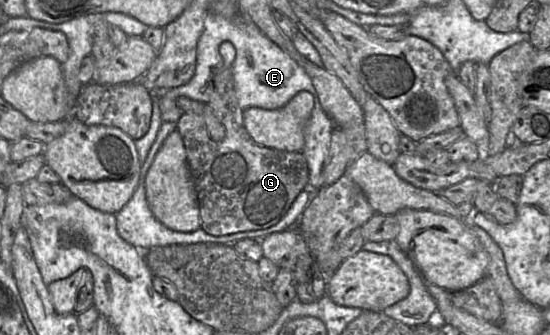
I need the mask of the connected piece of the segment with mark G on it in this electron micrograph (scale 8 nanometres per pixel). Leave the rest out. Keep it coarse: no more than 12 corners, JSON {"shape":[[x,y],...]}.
{"shape":[[230,42],[201,115],[177,122],[213,236],[276,225],[309,187],[302,152],[249,135]]}

